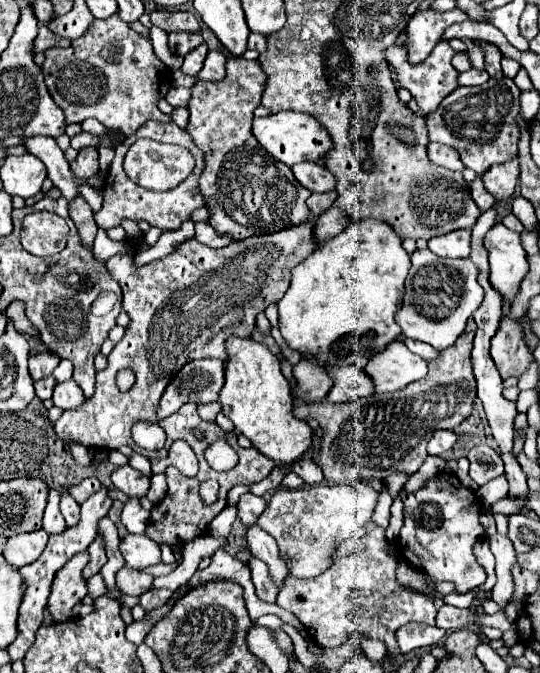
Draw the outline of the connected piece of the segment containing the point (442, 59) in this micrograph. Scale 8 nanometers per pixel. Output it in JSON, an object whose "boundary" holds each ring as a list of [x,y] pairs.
{"boundary":[[[401,34],[401,36],[397,38],[397,44],[395,44],[395,46],[391,46],[391,48],[385,50],[387,62],[397,70],[397,80],[399,80],[399,84],[413,94],[413,98],[417,100],[419,110],[421,110],[423,116],[427,116],[429,112],[435,112],[435,110],[439,108],[441,100],[443,100],[445,96],[449,96],[449,94],[457,88],[457,74],[459,74],[459,72],[451,66],[453,54],[455,54],[455,52],[453,52],[453,48],[449,46],[449,42],[441,40],[423,64],[413,66],[413,64],[409,64],[407,58],[405,58],[405,34]]]}

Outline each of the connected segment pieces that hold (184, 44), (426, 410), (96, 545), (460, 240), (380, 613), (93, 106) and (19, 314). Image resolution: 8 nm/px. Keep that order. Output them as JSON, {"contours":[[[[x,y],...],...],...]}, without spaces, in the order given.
{"contours":[[[[171,32],[169,34],[169,48],[173,54],[185,56],[193,48],[197,48],[203,42],[201,32]]],[[[467,320],[465,332],[455,340],[451,348],[439,352],[439,358],[427,360],[429,372],[423,380],[409,384],[399,394],[373,394],[355,402],[331,404],[327,400],[295,406],[295,416],[315,418],[325,430],[323,446],[319,454],[319,466],[329,484],[349,482],[349,470],[357,472],[357,478],[387,478],[393,472],[415,474],[427,458],[429,436],[437,430],[455,430],[465,418],[471,416],[473,402],[477,398],[477,386],[471,366],[471,348],[477,324]]],[[[95,538],[95,542],[87,548],[89,550],[89,562],[87,562],[87,566],[85,566],[85,572],[83,572],[83,576],[85,576],[85,580],[89,580],[93,574],[97,574],[99,570],[101,570],[101,566],[107,562],[107,556],[105,556],[105,550],[103,550],[103,538]]],[[[455,230],[429,240],[429,250],[441,258],[467,258],[471,230]]],[[[369,522],[369,530],[371,534],[361,542],[375,544],[375,548],[365,546],[363,550],[357,550],[345,558],[337,558],[323,574],[309,580],[297,580],[288,574],[277,604],[293,612],[309,632],[311,640],[321,648],[335,648],[343,644],[353,632],[363,634],[365,630],[371,638],[383,640],[389,648],[389,654],[397,656],[399,648],[395,642],[395,630],[411,620],[435,624],[437,610],[431,598],[415,594],[397,582],[397,560],[385,552],[385,530],[373,522]]],[[[117,14],[107,20],[93,20],[87,32],[81,38],[73,40],[67,48],[53,46],[45,50],[45,62],[41,70],[51,98],[65,114],[65,124],[73,124],[73,122],[79,124],[85,118],[95,118],[113,132],[129,134],[135,132],[141,124],[145,124],[145,120],[161,120],[161,122],[171,120],[171,116],[159,112],[157,108],[157,102],[167,94],[167,90],[173,84],[169,80],[171,70],[155,56],[151,40],[131,30],[129,24],[123,22]]],[[[15,300],[15,302],[7,308],[7,320],[9,320],[13,326],[17,326],[17,330],[19,330],[21,334],[27,334],[27,336],[31,336],[31,338],[39,338],[37,328],[35,328],[35,326],[29,322],[29,318],[25,316],[23,302]]]]}

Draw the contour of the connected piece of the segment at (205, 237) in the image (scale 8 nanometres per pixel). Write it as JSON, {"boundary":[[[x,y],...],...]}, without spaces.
{"boundary":[[[197,222],[195,224],[195,236],[193,238],[197,242],[207,244],[207,246],[213,246],[213,248],[217,248],[217,244],[229,244],[231,242],[229,236],[219,236],[213,228],[209,228],[207,222]]]}

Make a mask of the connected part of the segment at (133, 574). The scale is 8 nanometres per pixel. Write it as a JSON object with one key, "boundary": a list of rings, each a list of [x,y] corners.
{"boundary":[[[123,566],[115,574],[115,580],[117,580],[117,588],[123,594],[129,594],[129,596],[141,596],[153,584],[153,576],[149,576],[145,572],[139,572],[139,570],[133,570],[129,566]]]}

